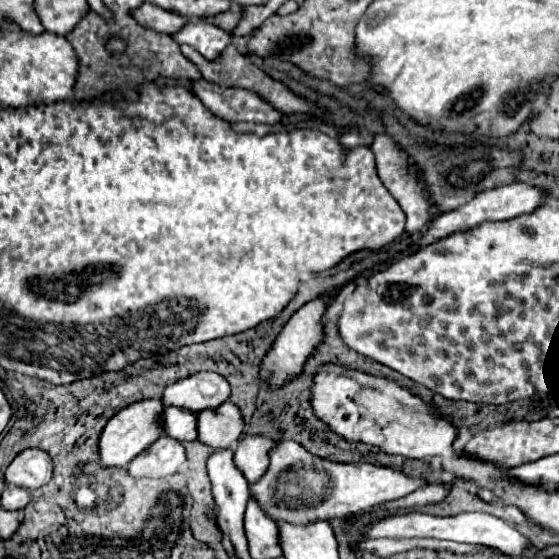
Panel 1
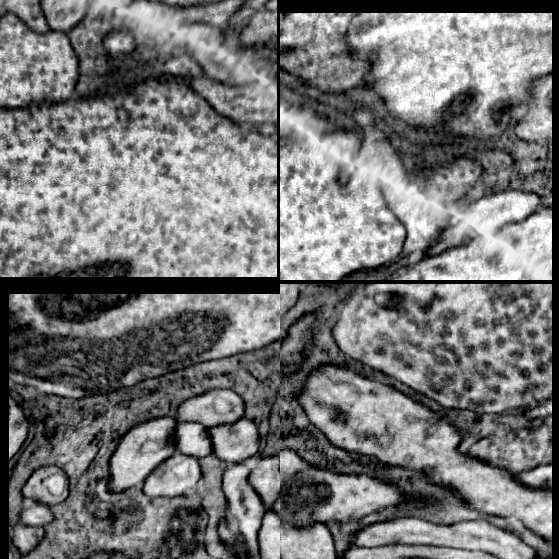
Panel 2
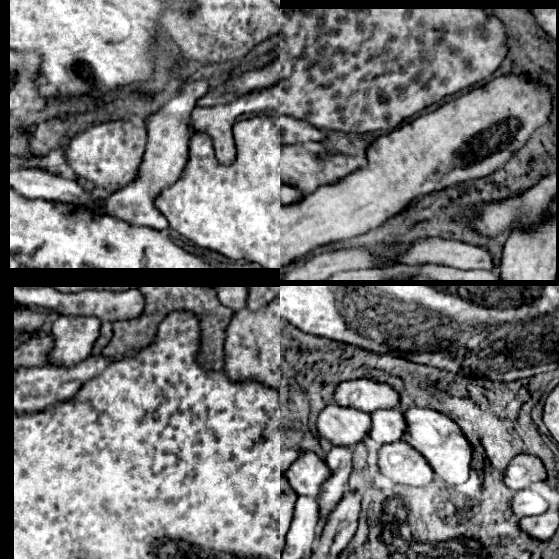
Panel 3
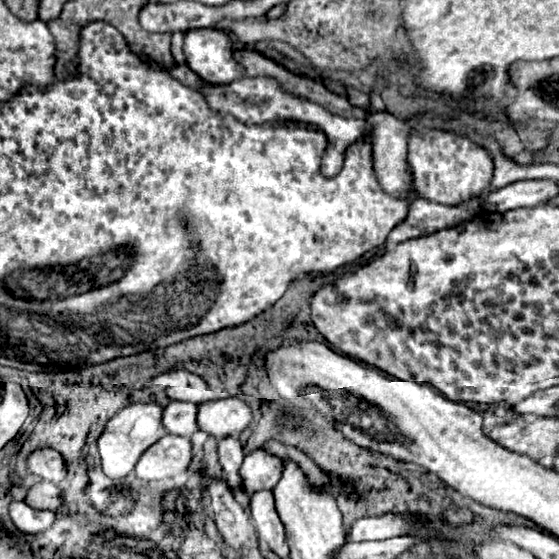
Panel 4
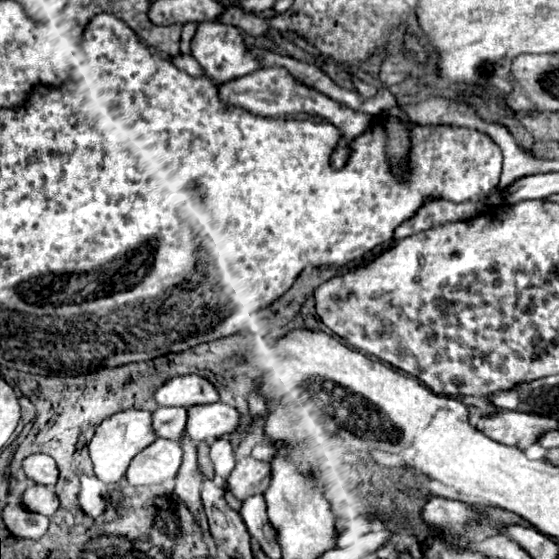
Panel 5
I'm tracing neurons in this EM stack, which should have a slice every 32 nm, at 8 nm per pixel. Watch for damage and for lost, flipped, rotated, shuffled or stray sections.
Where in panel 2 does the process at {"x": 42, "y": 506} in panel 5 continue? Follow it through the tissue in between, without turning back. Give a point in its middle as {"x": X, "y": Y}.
{"x": 40, "y": 514}

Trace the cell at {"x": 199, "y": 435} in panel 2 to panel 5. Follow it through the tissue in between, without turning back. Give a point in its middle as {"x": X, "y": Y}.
{"x": 168, "y": 423}

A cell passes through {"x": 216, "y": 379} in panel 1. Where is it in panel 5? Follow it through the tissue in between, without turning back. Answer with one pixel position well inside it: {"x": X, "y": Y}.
{"x": 183, "y": 390}

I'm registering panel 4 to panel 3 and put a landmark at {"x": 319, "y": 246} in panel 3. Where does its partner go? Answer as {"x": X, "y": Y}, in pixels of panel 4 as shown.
{"x": 527, "y": 517}

